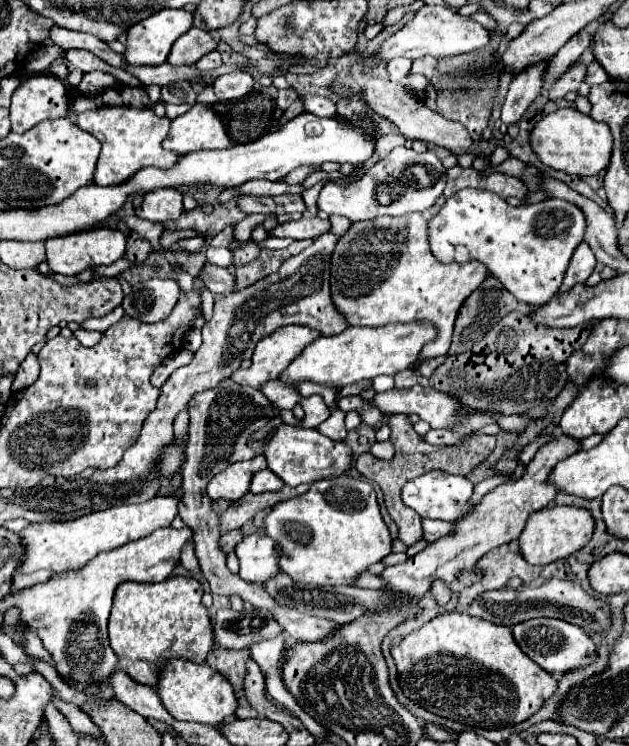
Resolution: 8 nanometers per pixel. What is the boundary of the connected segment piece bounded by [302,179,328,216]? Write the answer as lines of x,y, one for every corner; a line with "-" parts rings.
323,179
302,194
302,197
304,199
304,202
308,210
308,214
312,216
317,216
317,213
318,213
317,199
318,199
320,190
324,187
324,185
327,182
328,180

